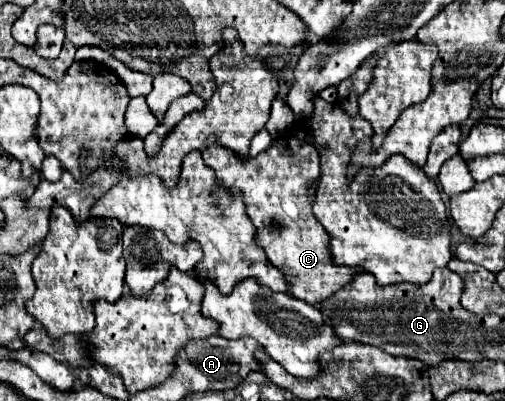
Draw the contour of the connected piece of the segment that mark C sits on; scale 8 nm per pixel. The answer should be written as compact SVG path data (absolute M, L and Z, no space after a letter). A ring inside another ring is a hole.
M281 138L275 140L275 144L265 152L249 158L249 162L233 158L233 152L221 150L221 146L209 146L209 150L203 150L201 154L205 164L215 170L217 180L223 186L243 192L247 214L257 228L257 242L265 248L269 262L285 270L285 278L293 282L293 290L289 292L295 298L317 306L359 274L357 268L339 266L333 262L329 250L331 236L311 210L315 191L307 186L317 180L321 172L319 152L313 144L299 138ZM289 190L294 190L291 198ZM273 220L281 222L281 230L273 230L273 226L269 226Z

